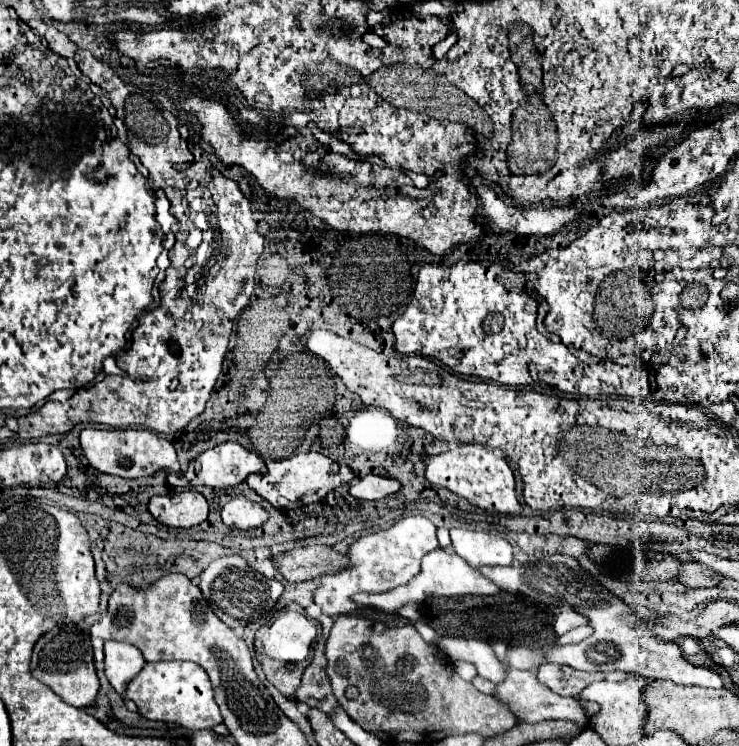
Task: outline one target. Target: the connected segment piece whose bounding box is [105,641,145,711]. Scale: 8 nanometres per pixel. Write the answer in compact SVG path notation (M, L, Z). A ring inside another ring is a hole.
M105 641L105 675L113 689L125 699L129 711L137 711L135 703L125 697L129 681L143 669L145 659L139 649L131 643Z

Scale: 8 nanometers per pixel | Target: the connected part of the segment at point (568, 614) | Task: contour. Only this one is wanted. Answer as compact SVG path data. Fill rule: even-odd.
M565 609L565 611L561 611L561 613L557 615L553 627L555 627L555 631L559 631L559 635L563 635L563 633L575 629L577 625L587 625L587 623L589 623L587 617L579 615L579 613L573 611L573 609Z

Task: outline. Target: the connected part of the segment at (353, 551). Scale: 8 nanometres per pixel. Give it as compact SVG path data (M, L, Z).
M421 515L405 517L385 531L359 537L351 543L349 551L345 553L345 557L349 559L349 569L343 569L333 575L323 575L321 585L313 593L313 603L319 605L321 611L329 617L351 615L361 609L369 609L353 603L351 597L355 593L385 593L391 591L393 587L405 585L421 571L423 555L427 555L433 549L439 549L439 545L441 547L451 545L449 529L437 529L437 537L435 537L435 525Z

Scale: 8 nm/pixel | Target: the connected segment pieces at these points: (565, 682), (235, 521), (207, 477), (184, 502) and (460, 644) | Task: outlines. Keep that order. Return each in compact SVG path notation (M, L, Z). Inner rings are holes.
M543 663L537 671L537 679L547 685L551 691L563 695L563 697L579 697L579 693L593 681L605 679L603 673L585 673L575 671L567 665L551 665Z
M233 497L231 501L225 503L225 507L221 509L221 517L223 523L227 527L235 527L235 529L253 529L265 523L265 519L269 517L267 511L245 497Z
M221 443L213 449L207 449L203 451L197 459L193 459L189 463L189 469L185 475L171 475L169 477L169 483L173 487L183 487L183 485L189 485L189 487L197 487L197 485L207 485L207 487L217 487L217 489L225 489L225 487L233 487L233 485L239 485L243 483L251 473L267 473L267 467L265 467L265 461L257 455L257 453L251 453L249 449L241 447L239 443Z
M183 491L165 497L151 497L151 515L167 527L195 527L207 519L209 505L201 493Z
M441 635L441 643L437 643L437 647L441 647L441 651L451 661L463 659L463 661L473 663L477 667L479 675L493 681L495 685L499 681L503 681L503 677L507 675L507 671L503 669L503 665L499 663L499 659L495 657L495 653L489 649L489 645L485 641Z

